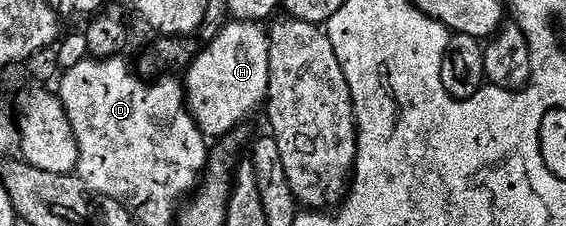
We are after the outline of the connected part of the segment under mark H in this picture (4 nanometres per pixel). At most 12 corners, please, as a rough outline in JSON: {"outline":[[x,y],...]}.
{"outline":[[230,20],[183,84],[206,138],[269,96],[268,32]]}

